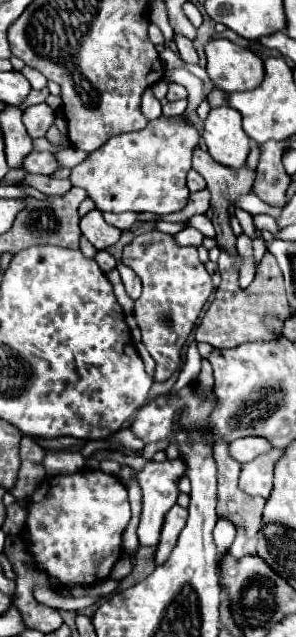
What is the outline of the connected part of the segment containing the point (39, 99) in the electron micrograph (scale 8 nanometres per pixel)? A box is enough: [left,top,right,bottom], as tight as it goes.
[21,89,49,109]

